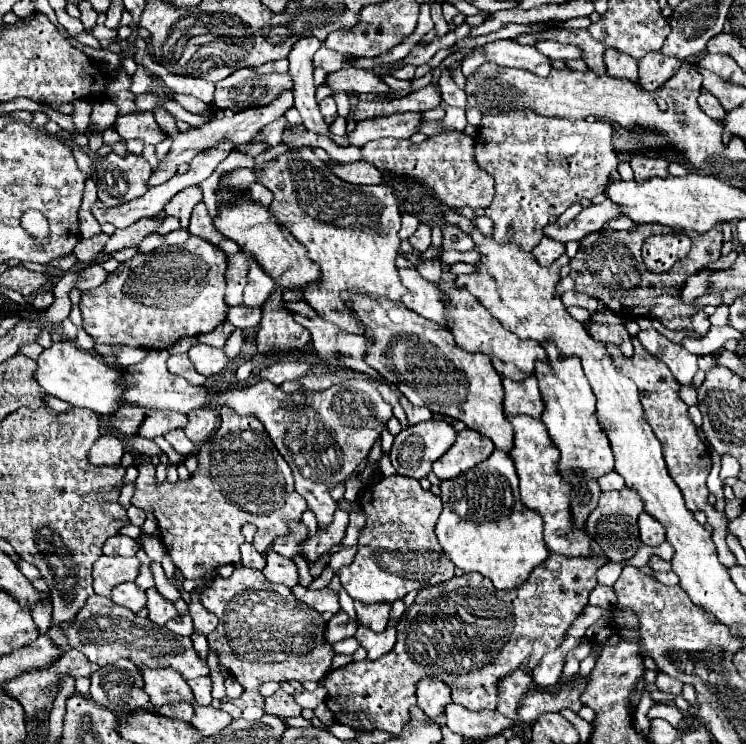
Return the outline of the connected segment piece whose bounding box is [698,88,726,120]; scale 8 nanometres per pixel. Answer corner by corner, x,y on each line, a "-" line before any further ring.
702,88
702,92
700,92
700,96
698,96
698,104
700,104
702,112
708,114
710,118
714,118
714,120
722,120
722,118
726,116
726,112
724,112
722,104
718,102
718,98
712,96
712,94
710,94
708,90
704,90
704,88

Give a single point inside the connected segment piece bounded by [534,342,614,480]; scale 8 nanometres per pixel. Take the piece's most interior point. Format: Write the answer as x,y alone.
569,415

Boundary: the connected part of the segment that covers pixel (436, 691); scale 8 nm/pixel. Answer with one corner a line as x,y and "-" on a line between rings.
424,676
416,684
416,698
418,708
432,720
444,722
444,706
450,702
450,688
440,678

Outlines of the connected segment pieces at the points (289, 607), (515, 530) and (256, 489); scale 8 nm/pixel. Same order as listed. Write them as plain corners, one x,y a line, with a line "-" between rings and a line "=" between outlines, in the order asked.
236,568
230,578
214,578
208,586
202,588
202,606
218,616
218,628
208,636
208,644
212,650
216,650
220,664
224,664
234,678
240,682
244,689
237,699
224,697
221,702
231,702
241,710
246,707
264,706
264,697
258,694
258,688
268,680
322,680
322,676
330,670
334,650
332,644
328,644
324,632
326,632
326,620
322,622
322,614
314,608
306,606
284,584
272,584
264,580
264,574
260,570
252,568
=
494,450
484,462
480,462
472,470
442,482
440,490
444,510
436,524
436,536
444,548
444,554
456,568
462,568
464,572
478,572
490,578
496,590
508,590
524,584
530,572
550,554
546,542
542,540
542,518
538,512
526,508
520,502
518,476
510,456
504,450
=
230,406
220,410
222,424
198,450
198,468
190,476
190,480
177,480
174,483
166,479
162,484
156,484
156,470
151,462
144,462
138,466
138,476
134,481
134,496
132,504
140,510
152,510
154,518
158,520
160,540
168,548
170,556
174,558
176,568
182,572
184,578
196,580
216,570
222,564
236,564
240,560
238,546
244,542
242,526
254,524
254,546
258,552
266,552
274,538
284,536
288,532
286,522
298,520
306,510
306,500
294,490
292,470
286,460
280,456
272,440
268,438
262,422
254,416
240,416

